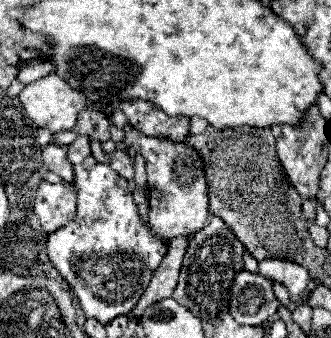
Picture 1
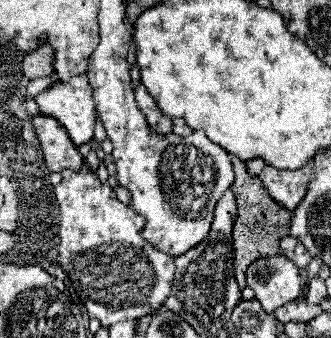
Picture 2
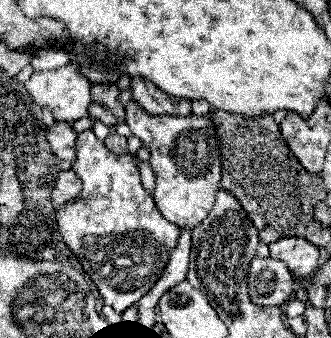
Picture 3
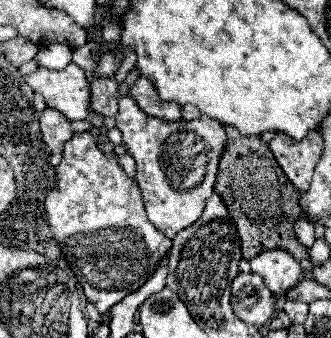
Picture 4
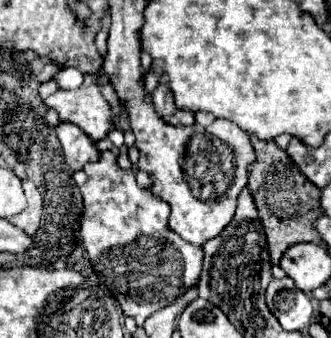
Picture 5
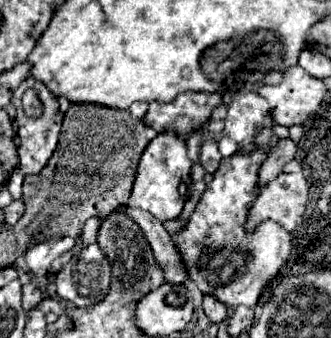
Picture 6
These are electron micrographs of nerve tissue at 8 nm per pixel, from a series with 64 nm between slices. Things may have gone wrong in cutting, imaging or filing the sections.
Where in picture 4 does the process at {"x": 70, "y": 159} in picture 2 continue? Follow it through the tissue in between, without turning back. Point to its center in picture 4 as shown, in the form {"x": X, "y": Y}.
{"x": 55, "y": 130}

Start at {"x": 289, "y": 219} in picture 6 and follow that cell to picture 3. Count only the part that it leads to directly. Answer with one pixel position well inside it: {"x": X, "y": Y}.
{"x": 68, "y": 186}

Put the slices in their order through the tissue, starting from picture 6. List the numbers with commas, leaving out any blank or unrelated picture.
6, 1, 3, 4, 5, 2

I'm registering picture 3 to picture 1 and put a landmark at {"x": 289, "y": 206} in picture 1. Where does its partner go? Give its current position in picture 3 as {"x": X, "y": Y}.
{"x": 297, "y": 184}

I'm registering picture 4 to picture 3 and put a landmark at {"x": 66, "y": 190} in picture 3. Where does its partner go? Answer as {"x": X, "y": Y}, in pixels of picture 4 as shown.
{"x": 54, "y": 187}

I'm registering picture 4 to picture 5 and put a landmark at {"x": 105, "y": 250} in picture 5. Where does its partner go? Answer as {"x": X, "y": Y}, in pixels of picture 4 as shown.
{"x": 76, "y": 233}

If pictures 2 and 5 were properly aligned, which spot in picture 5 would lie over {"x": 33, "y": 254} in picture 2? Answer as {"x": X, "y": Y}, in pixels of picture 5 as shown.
{"x": 64, "y": 253}

